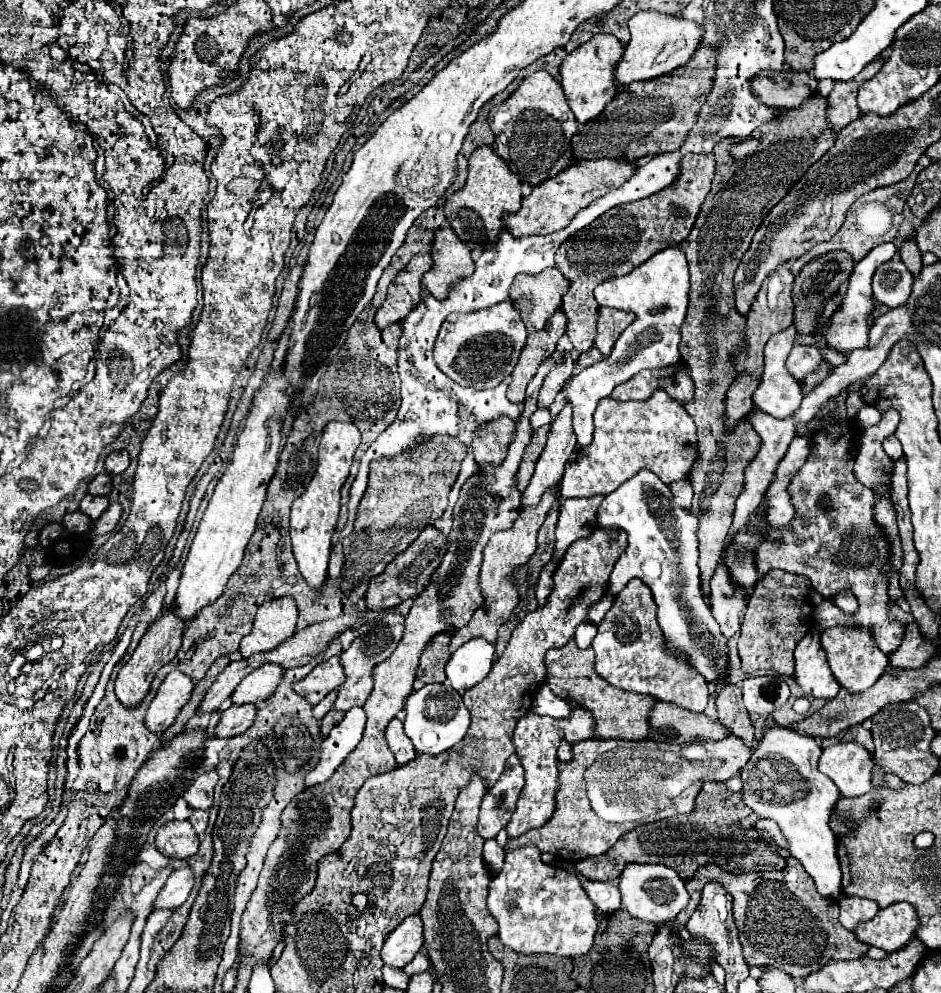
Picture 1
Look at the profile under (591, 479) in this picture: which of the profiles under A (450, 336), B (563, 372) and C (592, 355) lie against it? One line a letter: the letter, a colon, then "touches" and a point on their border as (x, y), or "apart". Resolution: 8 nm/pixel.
A: apart
B: apart
C: apart

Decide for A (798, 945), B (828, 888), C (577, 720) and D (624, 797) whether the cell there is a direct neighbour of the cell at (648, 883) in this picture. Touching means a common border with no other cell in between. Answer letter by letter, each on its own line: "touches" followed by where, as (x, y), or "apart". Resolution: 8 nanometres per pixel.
A: touches (687, 902)
B: apart
C: apart
D: apart

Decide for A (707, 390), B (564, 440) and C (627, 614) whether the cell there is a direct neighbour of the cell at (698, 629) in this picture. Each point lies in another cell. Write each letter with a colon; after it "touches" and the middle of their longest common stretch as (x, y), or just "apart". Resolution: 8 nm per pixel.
A: touches (698, 554)
B: apart
C: touches (656, 609)

